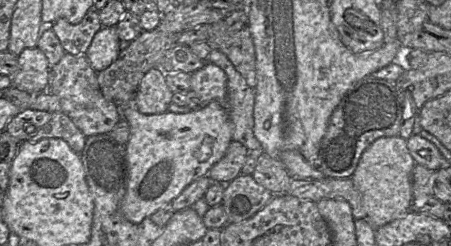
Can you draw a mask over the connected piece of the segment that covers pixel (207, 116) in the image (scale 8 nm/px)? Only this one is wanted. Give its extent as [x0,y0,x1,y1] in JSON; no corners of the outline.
[118,101,232,224]

